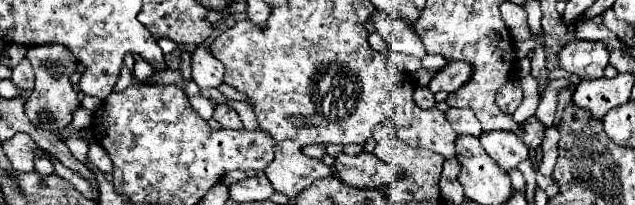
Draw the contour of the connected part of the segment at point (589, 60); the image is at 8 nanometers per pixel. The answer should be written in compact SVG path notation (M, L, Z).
M571 40L559 52L559 66L567 72L579 74L581 78L601 78L605 66L609 64L609 52L603 44Z

